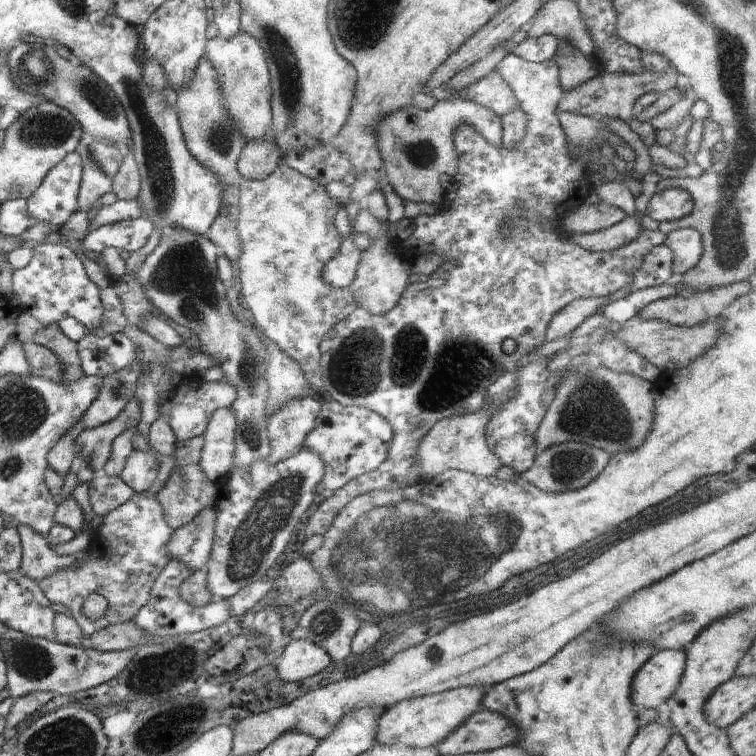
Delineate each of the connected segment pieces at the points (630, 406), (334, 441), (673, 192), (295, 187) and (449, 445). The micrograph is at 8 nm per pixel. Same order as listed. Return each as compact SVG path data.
M584 353L572 358L570 368L555 386L554 398L535 432L535 459L526 472L520 473L523 479L546 492L561 493L586 486L604 470L614 453L637 449L652 426L655 407L652 383L628 373L613 371L604 364L597 368L578 366L585 356Z
M332 399L321 405L315 426L305 438L302 449L317 454L324 463L325 473L315 492L328 496L352 479L377 469L386 460L393 430L385 418L367 408L344 406Z
M674 187L657 192L648 201L644 214L655 221L675 221L693 212L693 200L690 194Z
M279 164L270 176L267 176L264 180L255 181L252 179L243 179L240 185L239 192L239 219L237 222L238 234L241 240L241 253L237 260L237 266L239 270L237 284L240 289L240 295L244 306L252 313L252 321L260 328L260 332L264 337L274 342L276 346L286 355L295 360L302 369L304 376L309 380L312 380L312 376L316 374L316 370L319 370L319 358L320 358L320 343L324 334L326 334L338 321L342 321L349 314L356 311L359 307L351 293L351 290L346 288L338 288L329 285L323 278L324 265L335 256L338 252L339 246L344 238L340 236L334 225L334 216L338 212L342 205L335 202L333 198L328 196L327 190L324 185L317 183L315 180L300 174L296 169L289 167L286 164Z
M506 376L496 380L487 388L487 405L477 413L466 413L443 418L436 422L432 429L422 437L417 450L417 457L422 468L422 477L434 478L448 469L465 470L479 477L494 477L495 472L503 465L500 459L488 448L485 437L485 426L489 418L497 413L510 399L517 394L516 378Z

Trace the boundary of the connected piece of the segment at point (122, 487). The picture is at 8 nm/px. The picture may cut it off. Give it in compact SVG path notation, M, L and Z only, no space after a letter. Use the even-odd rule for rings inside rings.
M98 473L89 482L89 499L98 517L104 518L118 506L122 506L135 495L120 477Z

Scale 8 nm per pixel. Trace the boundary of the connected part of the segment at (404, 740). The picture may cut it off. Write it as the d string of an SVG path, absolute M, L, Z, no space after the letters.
M460 687L448 689L435 695L402 699L378 715L375 742L379 745L387 745L388 747L392 747L393 745L424 748L437 747L446 738L447 734L450 734L461 722L464 722L470 715L473 715L474 712L482 708L481 698L485 692L486 688L483 687Z

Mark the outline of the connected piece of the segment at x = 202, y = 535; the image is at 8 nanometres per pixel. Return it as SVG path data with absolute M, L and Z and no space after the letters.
M208 507L201 510L188 524L177 528L167 546L171 559L179 558L186 562L191 572L206 568L211 555L217 516L217 507Z

